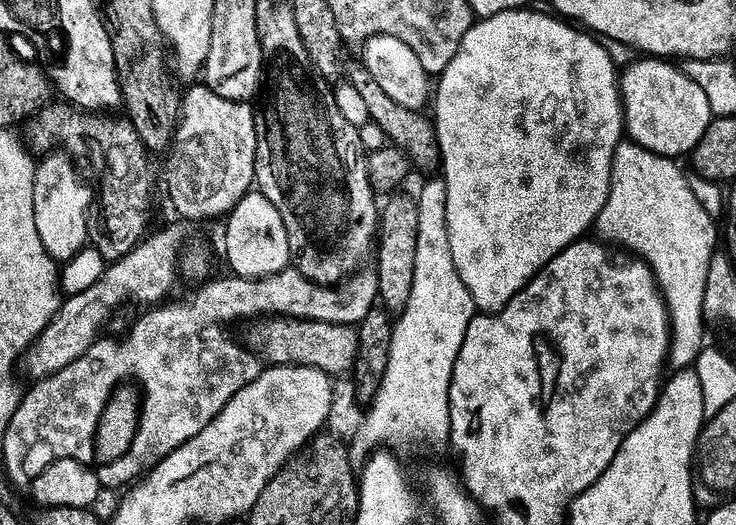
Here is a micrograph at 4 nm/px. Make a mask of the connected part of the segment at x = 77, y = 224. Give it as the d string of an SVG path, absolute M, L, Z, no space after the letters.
M67 154L45 155L36 165L34 222L38 226L38 238L42 238L42 246L46 246L53 262L73 260L90 244L88 211L94 208L94 192L84 185L84 180L76 173L75 167L77 165Z

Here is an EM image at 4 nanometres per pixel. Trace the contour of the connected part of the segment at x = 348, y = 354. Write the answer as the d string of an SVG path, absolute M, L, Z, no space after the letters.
M260 318L248 326L247 347L269 365L320 368L333 378L344 376L347 372L349 375L355 369L360 334L351 324L327 324L295 318Z

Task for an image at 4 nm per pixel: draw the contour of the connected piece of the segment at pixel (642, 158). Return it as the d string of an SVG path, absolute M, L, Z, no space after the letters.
M633 142L620 143L612 159L610 198L606 198L606 206L596 219L594 228L597 233L600 231L598 236L601 241L629 248L632 251L629 253L643 260L656 275L656 285L659 286L664 304L668 308L671 367L674 366L673 369L676 370L688 370L695 365L696 359L706 347L703 300L706 298L707 274L710 272L711 260L718 253L718 224L698 202L691 189L689 177L684 176L678 164L675 159L659 156L658 153Z

